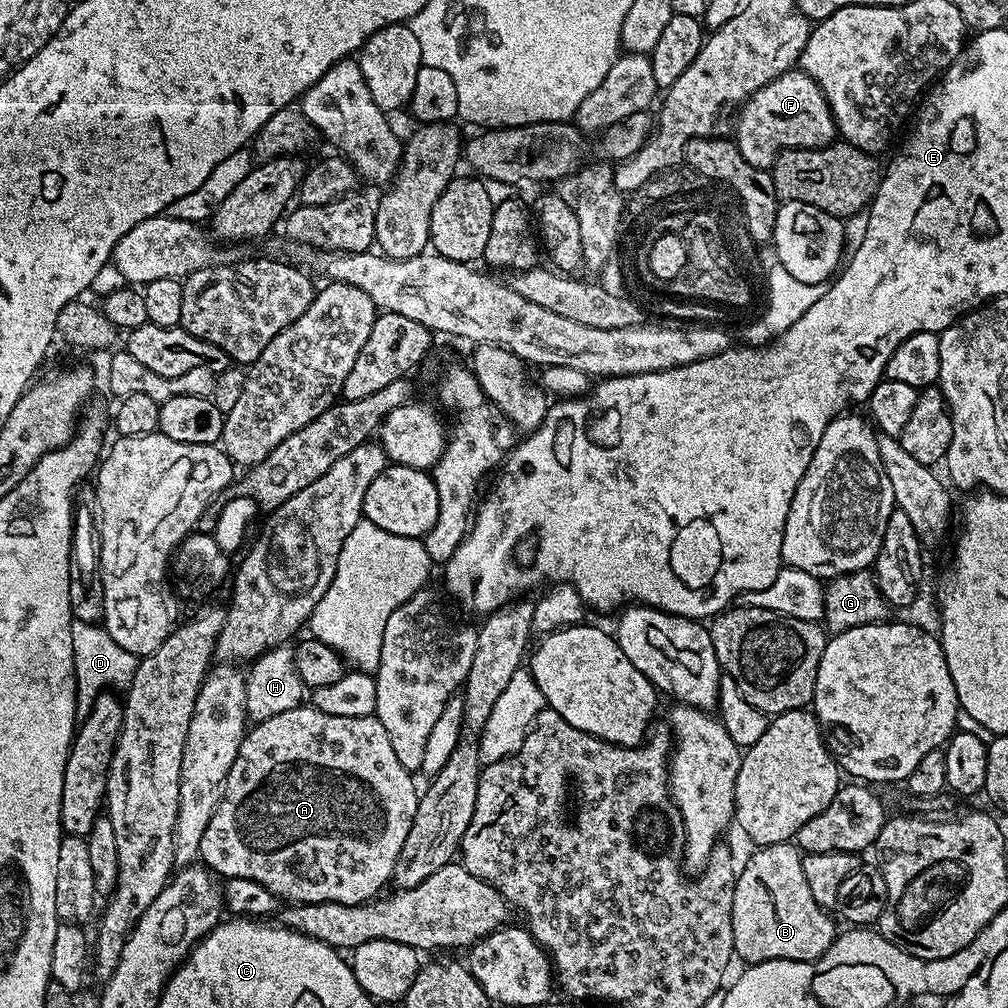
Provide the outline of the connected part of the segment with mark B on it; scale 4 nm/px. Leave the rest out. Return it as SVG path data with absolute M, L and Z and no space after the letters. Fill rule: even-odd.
M795 843L765 844L755 849L756 853L739 869L734 886L734 910L732 929L734 930L733 953L744 959L745 965L761 964L771 960L817 960L836 941L838 927L829 913L810 894L806 874L802 874L804 856Z

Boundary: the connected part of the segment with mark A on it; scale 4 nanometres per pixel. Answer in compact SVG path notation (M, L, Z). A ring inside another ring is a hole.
M310 704L300 705L294 710L288 710L283 714L272 715L269 719L255 723L247 731L242 746L238 750L238 758L234 758L234 766L230 766L230 774L224 783L222 798L214 810L214 818L210 818L210 826L206 826L206 834L202 834L199 859L203 861L207 867L211 868L217 876L221 878L250 878L254 882L258 882L258 886L266 886L266 890L270 890L270 894L280 897L281 901L287 902L289 905L313 904L314 902L367 904L369 900L379 897L381 893L385 891L384 883L387 885L389 881L391 881L392 875L394 874L394 866L398 862L398 854L402 854L402 845L406 843L406 834L410 834L410 822L414 822L414 814L418 810L418 802L420 801L418 788L416 792L416 784L412 781L412 778L414 778L413 773L408 771L406 766L402 766L402 763L398 762L398 757L394 754L394 747L390 744L390 737L377 716L362 715L360 718L335 717L334 714L323 714L323 712L317 708L313 708Z

